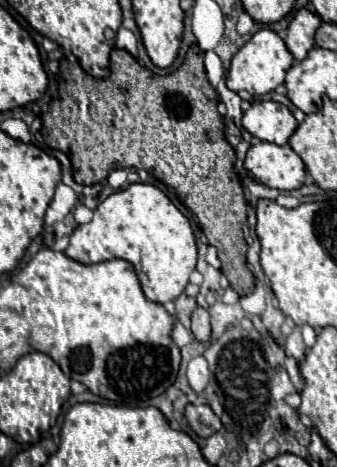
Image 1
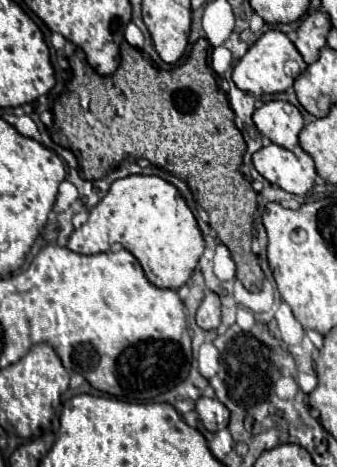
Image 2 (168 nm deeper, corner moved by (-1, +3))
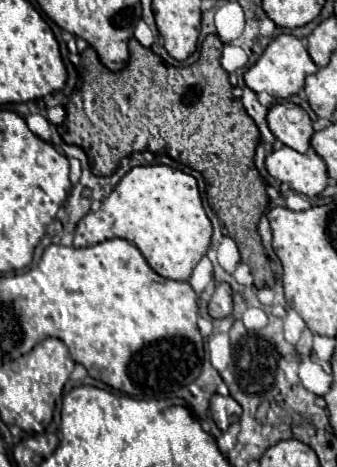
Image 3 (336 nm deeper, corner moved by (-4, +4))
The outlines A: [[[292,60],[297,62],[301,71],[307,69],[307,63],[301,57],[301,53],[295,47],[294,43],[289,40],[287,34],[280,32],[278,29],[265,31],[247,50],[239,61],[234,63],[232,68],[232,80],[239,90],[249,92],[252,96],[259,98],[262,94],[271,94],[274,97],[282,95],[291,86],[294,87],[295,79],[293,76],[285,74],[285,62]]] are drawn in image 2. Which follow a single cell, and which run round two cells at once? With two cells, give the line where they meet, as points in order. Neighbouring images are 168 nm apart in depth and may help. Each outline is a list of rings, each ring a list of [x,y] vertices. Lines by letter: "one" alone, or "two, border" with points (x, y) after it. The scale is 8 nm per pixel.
A: one

